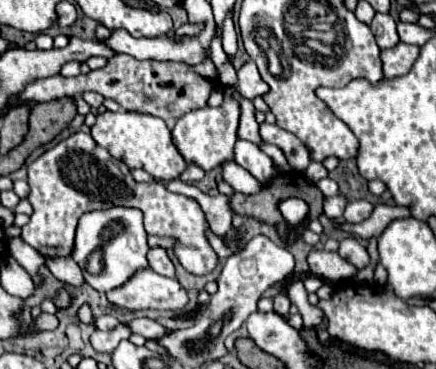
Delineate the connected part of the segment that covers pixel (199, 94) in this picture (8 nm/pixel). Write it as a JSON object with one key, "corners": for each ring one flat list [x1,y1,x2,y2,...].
{"corners":[[117,54,107,60,105,68,91,70,89,74,79,74,65,78,61,74,35,80,19,96,21,102,53,102,59,98,73,98,83,92,97,92,105,98,115,100,123,110,141,112,149,116,159,116,165,122,175,122,185,112,195,108,205,108,211,92,217,88,217,70,211,58,199,64,171,62,171,60,137,60,127,54]]}

